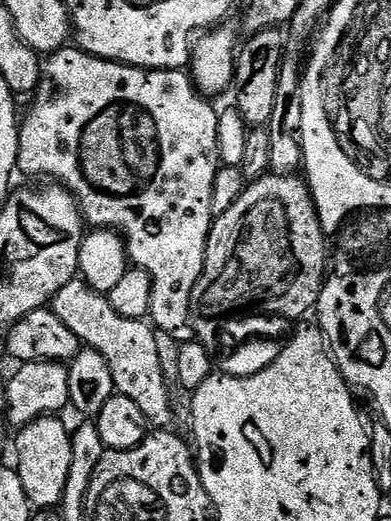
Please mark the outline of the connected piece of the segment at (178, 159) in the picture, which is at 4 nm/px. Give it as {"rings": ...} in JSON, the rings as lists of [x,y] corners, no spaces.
{"rings":[[[79,46],[60,48],[43,61],[42,79],[35,97],[36,105],[28,117],[23,117],[20,129],[20,149],[18,150],[17,169],[28,176],[49,176],[49,181],[63,186],[76,197],[85,221],[96,230],[115,230],[124,237],[128,245],[131,263],[141,268],[152,280],[152,311],[150,320],[157,329],[168,331],[182,345],[193,339],[192,328],[188,323],[194,320],[192,295],[204,276],[206,246],[210,238],[214,213],[214,178],[221,170],[220,143],[218,142],[218,122],[220,112],[213,101],[205,97],[196,87],[195,80],[184,70],[153,70],[150,68],[131,68],[128,64],[119,64],[113,60],[103,60],[83,52]]]}

